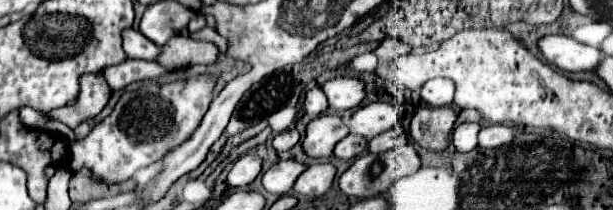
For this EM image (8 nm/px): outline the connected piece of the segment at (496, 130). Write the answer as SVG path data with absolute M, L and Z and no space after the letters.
M490 125L490 127L484 127L478 135L478 141L480 141L480 147L502 147L502 145L508 145L514 141L514 133L512 133L512 127L506 127L506 125Z

